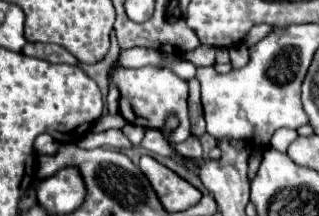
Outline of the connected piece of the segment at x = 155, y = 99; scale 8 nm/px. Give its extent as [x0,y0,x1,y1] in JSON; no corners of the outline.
[108,66,190,144]

